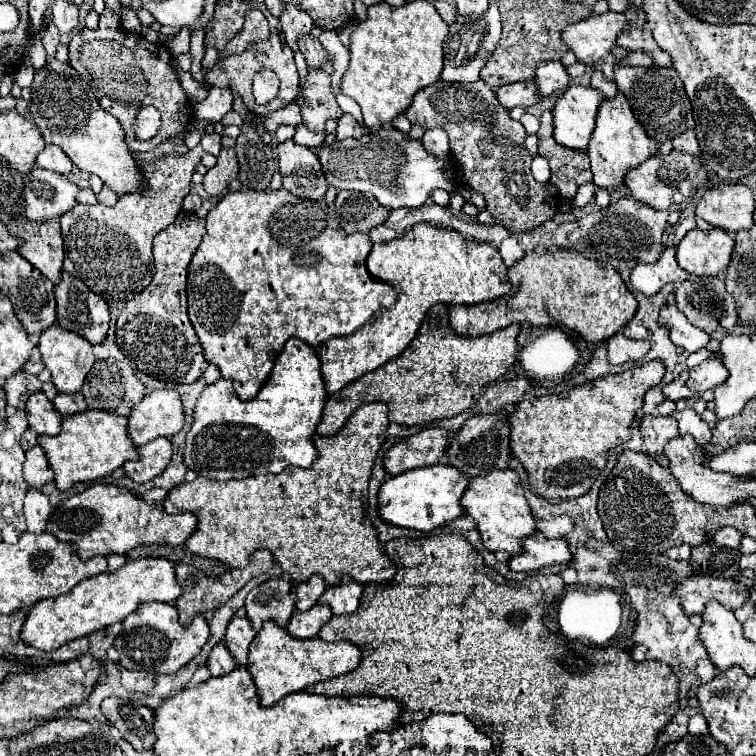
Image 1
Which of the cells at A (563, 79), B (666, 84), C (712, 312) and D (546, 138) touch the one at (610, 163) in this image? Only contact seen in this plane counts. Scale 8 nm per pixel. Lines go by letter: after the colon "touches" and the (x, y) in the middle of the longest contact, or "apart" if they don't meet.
A: apart
B: touches (636, 118)
C: apart
D: touches (589, 166)

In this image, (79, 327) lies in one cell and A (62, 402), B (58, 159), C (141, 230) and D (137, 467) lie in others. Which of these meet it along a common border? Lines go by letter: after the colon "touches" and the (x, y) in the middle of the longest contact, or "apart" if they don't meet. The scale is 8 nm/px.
A: apart
B: apart
C: touches (88, 287)
D: apart

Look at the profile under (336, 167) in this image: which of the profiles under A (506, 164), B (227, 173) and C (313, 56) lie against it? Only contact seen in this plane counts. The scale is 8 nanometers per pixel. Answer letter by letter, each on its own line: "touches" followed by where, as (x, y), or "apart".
A: touches (455, 166)
B: apart
C: apart

